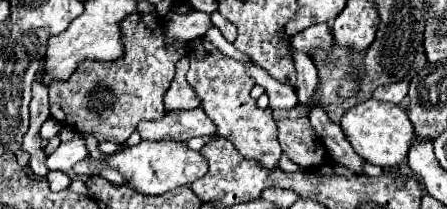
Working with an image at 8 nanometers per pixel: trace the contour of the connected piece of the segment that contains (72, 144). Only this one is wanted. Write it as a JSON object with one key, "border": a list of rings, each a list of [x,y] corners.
{"border":[[[75,137],[75,139],[69,141],[69,143],[61,143],[61,145],[47,157],[47,167],[69,173],[69,169],[71,169],[77,161],[85,159],[87,155],[89,155],[89,153],[87,153],[87,147],[85,147],[83,139],[81,139],[81,137]]]}

